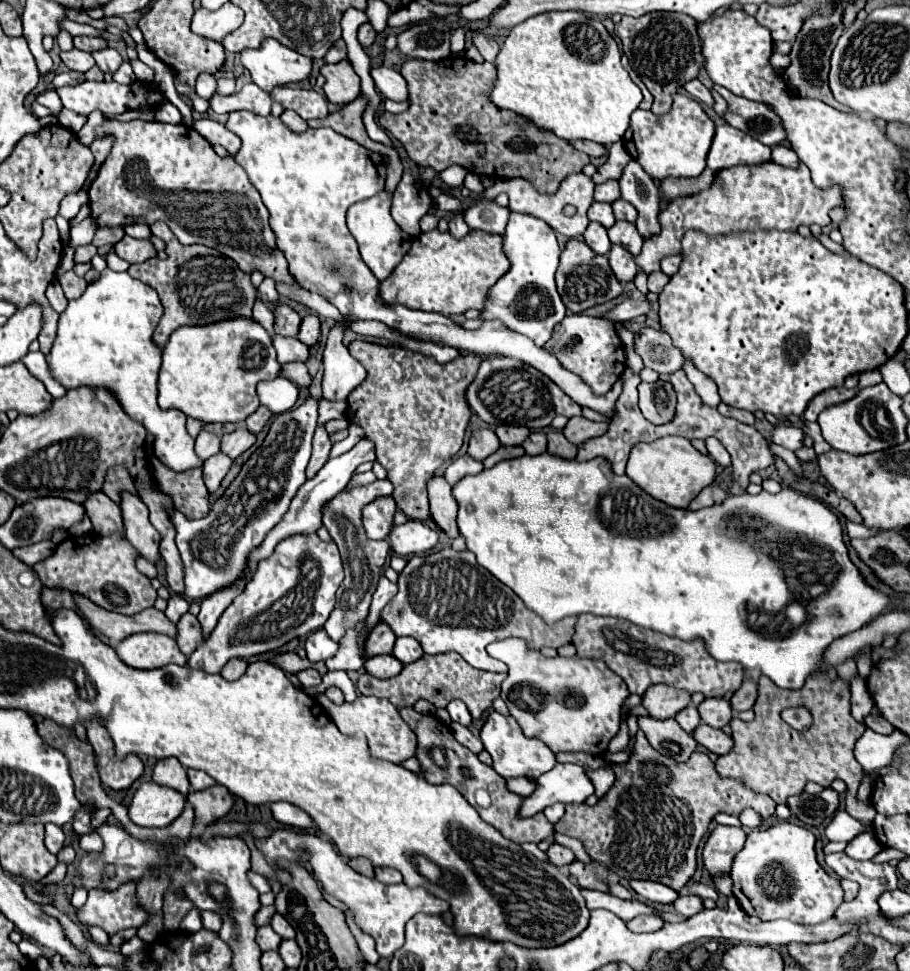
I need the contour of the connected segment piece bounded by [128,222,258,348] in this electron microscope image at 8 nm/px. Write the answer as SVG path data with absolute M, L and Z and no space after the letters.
M154 222L150 230L154 236L166 242L168 258L166 260L152 258L144 264L134 264L128 268L128 272L134 278L142 280L144 284L152 286L160 296L164 314L154 332L154 342L160 348L168 342L170 334L180 326L206 326L222 320L232 320L238 316L252 316L252 306L258 300L258 288L252 284L250 274L242 272L232 258L208 246L180 244L178 238L170 232L168 224L164 222Z

